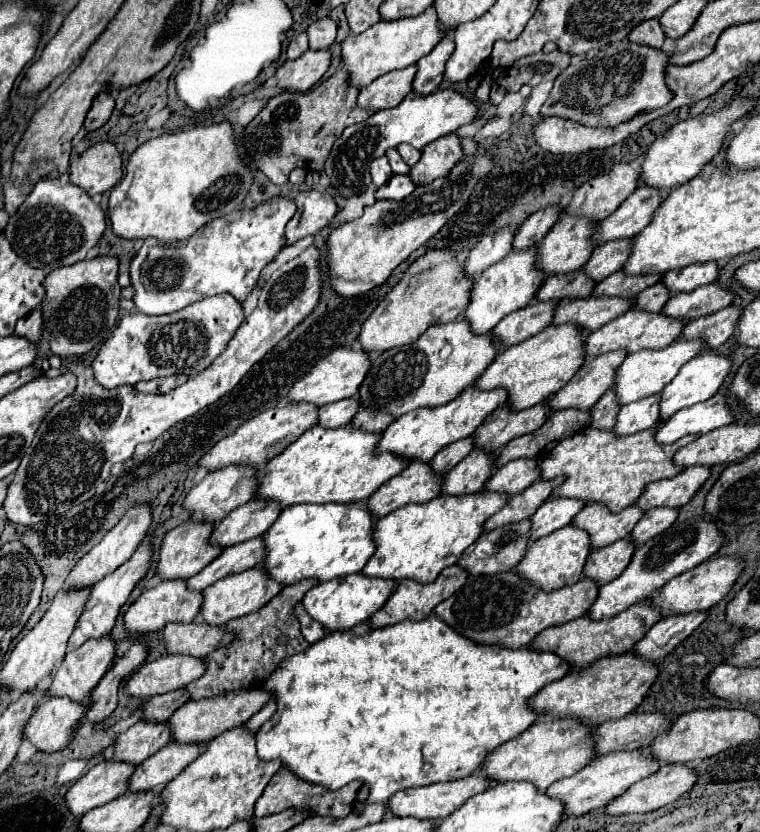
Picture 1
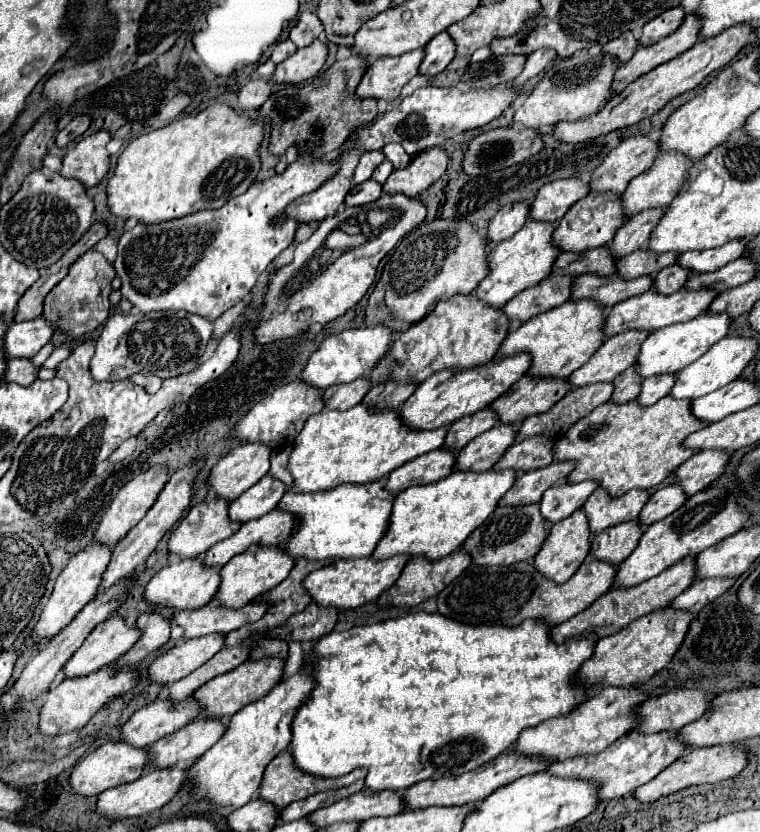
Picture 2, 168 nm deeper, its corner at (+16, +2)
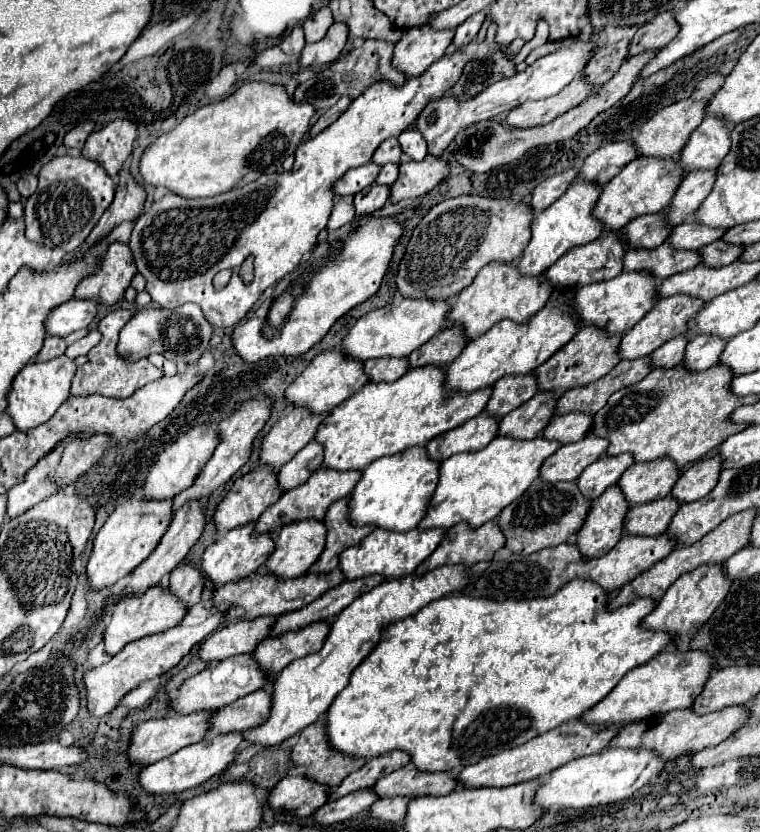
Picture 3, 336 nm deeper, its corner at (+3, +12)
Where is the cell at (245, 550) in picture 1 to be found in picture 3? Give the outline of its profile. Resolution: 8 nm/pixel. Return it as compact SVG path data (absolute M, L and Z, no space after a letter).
M319 468L315 470L315 474L301 486L293 488L293 490L287 490L275 504L271 504L257 520L257 530L265 532L265 530L271 530L271 528L281 528L281 526L287 526L291 522L297 522L297 520L305 520L305 518L325 518L325 510L329 508L329 504L337 498L343 498L343 496L349 496L351 490L355 488L355 484L359 482L361 478L361 472L359 470L349 470L349 472L341 472L341 470L329 470L329 468Z

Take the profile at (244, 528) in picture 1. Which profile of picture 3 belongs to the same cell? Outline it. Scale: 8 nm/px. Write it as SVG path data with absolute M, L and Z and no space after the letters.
M309 442L297 456L281 466L279 470L279 484L283 490L291 490L299 484L303 484L319 466L323 460L323 446L319 442Z

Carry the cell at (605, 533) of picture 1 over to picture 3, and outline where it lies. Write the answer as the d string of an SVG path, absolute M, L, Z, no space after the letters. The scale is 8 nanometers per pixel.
M659 458L655 462L635 462L633 466L629 466L629 470L625 470L619 486L631 506L635 506L669 496L681 474L683 470L671 458Z

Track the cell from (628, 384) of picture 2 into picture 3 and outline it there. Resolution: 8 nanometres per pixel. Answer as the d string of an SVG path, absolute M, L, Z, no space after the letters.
M683 336L671 338L669 342L665 342L661 348L657 348L653 352L653 366L673 368L673 366L681 364L685 358L685 346L687 346L687 338L683 338Z

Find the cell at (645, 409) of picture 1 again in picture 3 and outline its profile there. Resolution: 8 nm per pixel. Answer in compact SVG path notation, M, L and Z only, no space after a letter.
M713 334L695 336L687 346L683 366L687 366L693 372L707 370L709 366L713 366L719 360L719 356L721 356L721 352L725 348L725 342L727 340L723 340L719 336L713 336Z

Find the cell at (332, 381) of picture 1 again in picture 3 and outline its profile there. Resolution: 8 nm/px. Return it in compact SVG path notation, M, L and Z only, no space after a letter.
M399 298L395 304L387 304L385 308L373 310L357 320L357 324L351 328L351 332L345 336L341 350L347 356L353 356L357 360L369 360L369 358L385 358L385 356L409 356L413 350L417 350L423 342L433 338L447 320L451 308L451 300L427 300L427 298Z

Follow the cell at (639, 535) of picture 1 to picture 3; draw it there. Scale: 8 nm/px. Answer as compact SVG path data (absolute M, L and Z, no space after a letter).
M719 454L693 462L677 480L671 496L677 498L679 502L695 502L699 498L705 498L717 486L719 474L723 470L721 466L723 460Z

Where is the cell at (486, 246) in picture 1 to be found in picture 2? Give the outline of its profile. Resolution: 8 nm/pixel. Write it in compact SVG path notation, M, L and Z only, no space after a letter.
M510 204L508 208L502 208L486 228L486 240L490 246L500 244L508 238L512 238L526 222L528 218L528 206L526 204Z

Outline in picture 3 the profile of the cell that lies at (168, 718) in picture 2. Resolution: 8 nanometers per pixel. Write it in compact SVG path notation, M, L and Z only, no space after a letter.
M253 654L231 656L231 658L215 662L211 668L205 668L203 672L189 678L181 686L179 698L171 700L171 706L179 714L181 712L189 714L189 712L197 712L197 710L217 710L217 708L223 708L223 706L231 704L237 698L243 698L243 696L247 696L247 694L251 694L259 688L265 688L269 682L271 682L271 678L265 676L265 670L261 670L261 666L253 658Z

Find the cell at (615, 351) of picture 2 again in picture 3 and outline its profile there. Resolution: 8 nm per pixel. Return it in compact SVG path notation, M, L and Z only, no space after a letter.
M675 294L675 296L663 296L653 310L641 320L637 322L637 326L633 326L631 330L625 332L621 346L619 346L619 356L621 358L643 358L649 356L651 352L655 352L661 344L665 344L669 338L675 338L679 334L687 332L687 324L689 320L693 320L697 316L697 312L705 306L705 302L701 298L693 298L689 294Z

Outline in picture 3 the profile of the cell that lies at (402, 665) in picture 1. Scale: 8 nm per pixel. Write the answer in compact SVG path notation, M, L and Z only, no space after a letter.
M575 578L561 586L551 596L539 596L539 598L509 598L505 602L489 600L489 598L471 598L471 596L445 596L441 600L435 600L421 608L417 614L395 622L393 626L387 626L383 630L379 646L353 670L351 680L347 688L333 700L333 704L327 710L327 736L329 744L335 750L341 750L345 754L363 756L363 758L375 758L379 754L385 754L389 750L405 750L411 754L411 760L415 766L427 772L443 772L443 770L459 770L463 766L469 766L473 762L479 762L481 758L487 758L489 754L497 754L501 750L509 750L513 746L521 746L523 742L535 738L537 734L543 734L547 730L553 730L555 726L575 720L587 710L591 710L597 702L601 702L617 684L619 680L631 670L647 660L651 660L655 654L663 652L671 642L673 634L649 630L643 626L643 618L655 610L657 602L653 598L637 598L627 606L619 606L615 610L607 608L609 594L593 580Z

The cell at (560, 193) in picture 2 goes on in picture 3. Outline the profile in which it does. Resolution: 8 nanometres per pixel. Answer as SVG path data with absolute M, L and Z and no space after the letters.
M609 142L585 160L579 178L597 180L603 186L635 158L639 158L639 152L633 142Z

